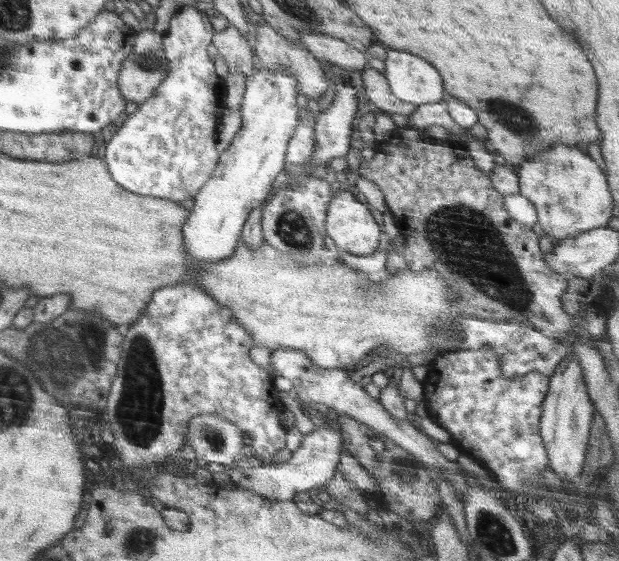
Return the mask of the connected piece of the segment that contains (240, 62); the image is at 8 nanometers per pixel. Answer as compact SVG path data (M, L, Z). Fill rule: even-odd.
M229 25L223 32L213 34L213 44L218 55L225 59L230 69L251 76L257 64L254 64L254 50L245 37L237 32L237 28Z

